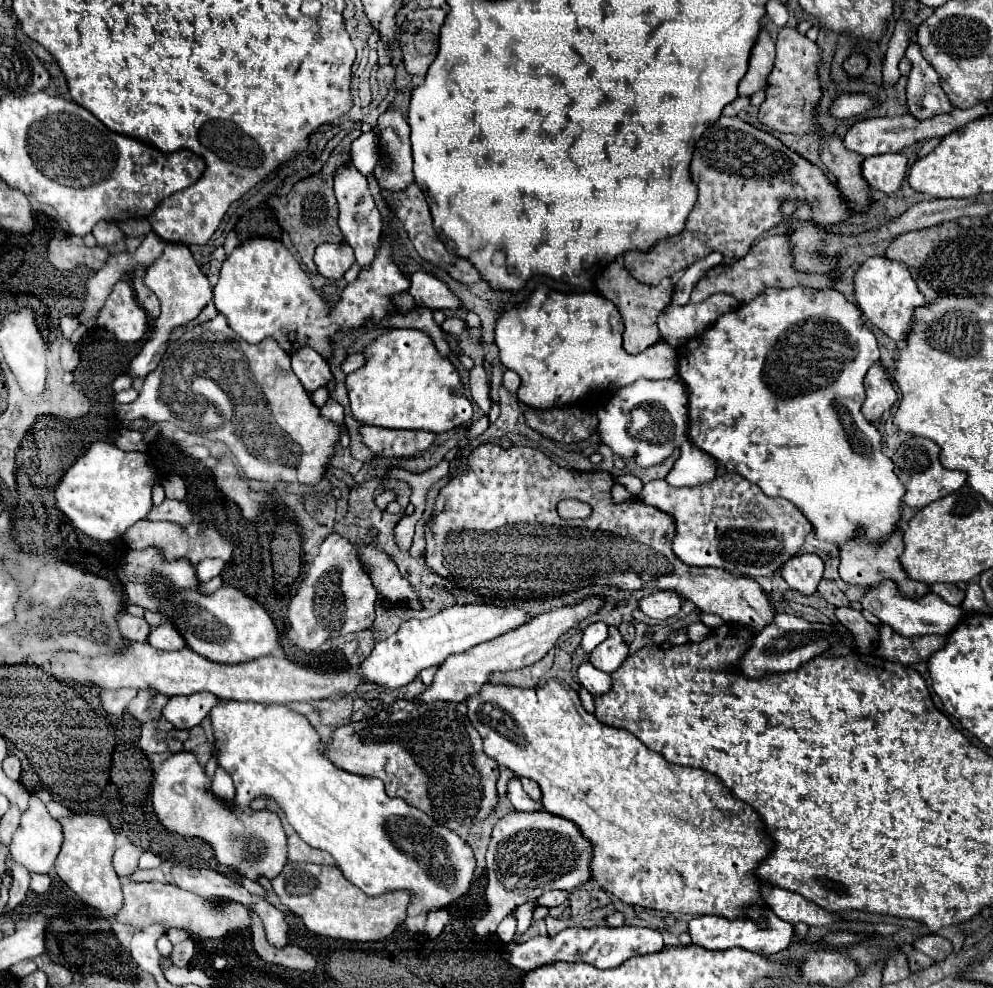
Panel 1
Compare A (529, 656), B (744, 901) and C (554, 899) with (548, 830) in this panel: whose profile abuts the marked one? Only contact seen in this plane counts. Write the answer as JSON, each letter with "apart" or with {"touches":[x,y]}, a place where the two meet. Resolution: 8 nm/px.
{"A":"apart","B":{"touches":[580,834]},"C":{"touches":[553,890]}}

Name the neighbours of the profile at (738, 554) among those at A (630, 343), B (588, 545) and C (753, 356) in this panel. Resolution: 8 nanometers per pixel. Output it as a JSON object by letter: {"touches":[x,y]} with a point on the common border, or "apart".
{"A":"apart","B":{"touches":[676,555]},"C":{"touches":[773,496]}}

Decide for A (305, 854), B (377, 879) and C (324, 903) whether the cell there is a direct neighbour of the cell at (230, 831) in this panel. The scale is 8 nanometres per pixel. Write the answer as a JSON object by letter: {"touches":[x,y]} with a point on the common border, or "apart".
{"A":{"touches":[287,849]},"B":{"touches":[238,803]},"C":{"touches":[279,872]}}

